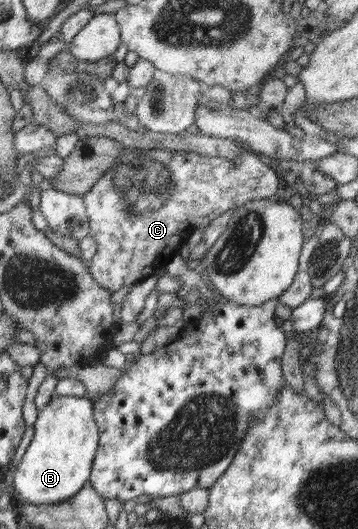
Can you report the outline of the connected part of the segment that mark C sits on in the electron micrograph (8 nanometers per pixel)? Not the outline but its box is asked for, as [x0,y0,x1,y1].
[81,142,283,292]

